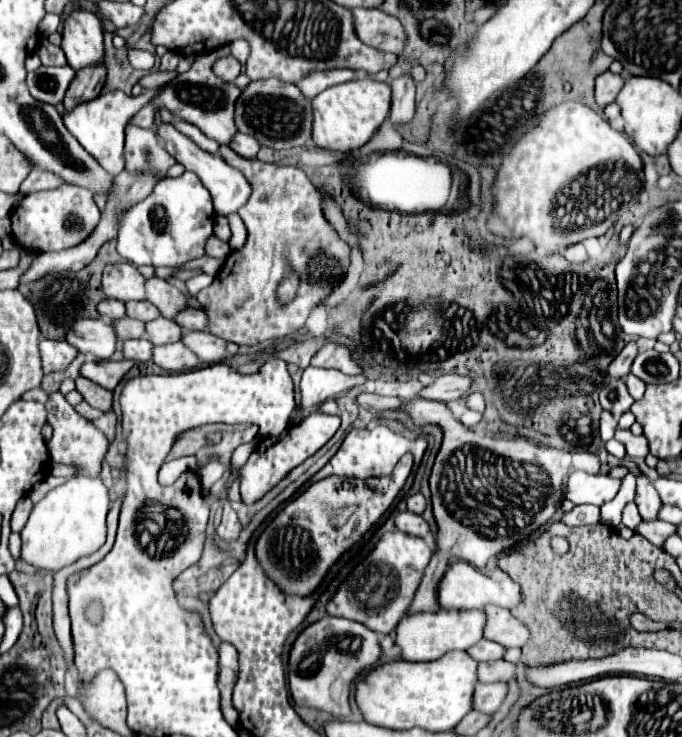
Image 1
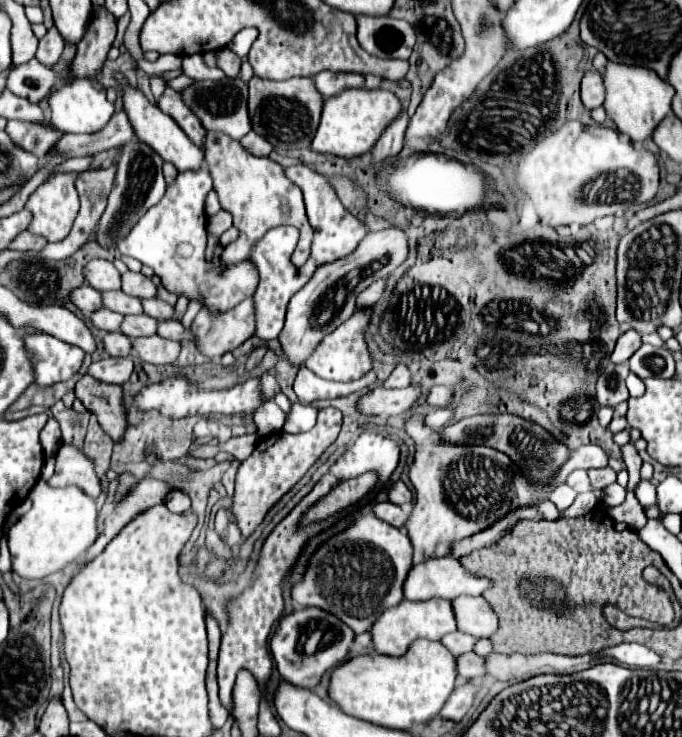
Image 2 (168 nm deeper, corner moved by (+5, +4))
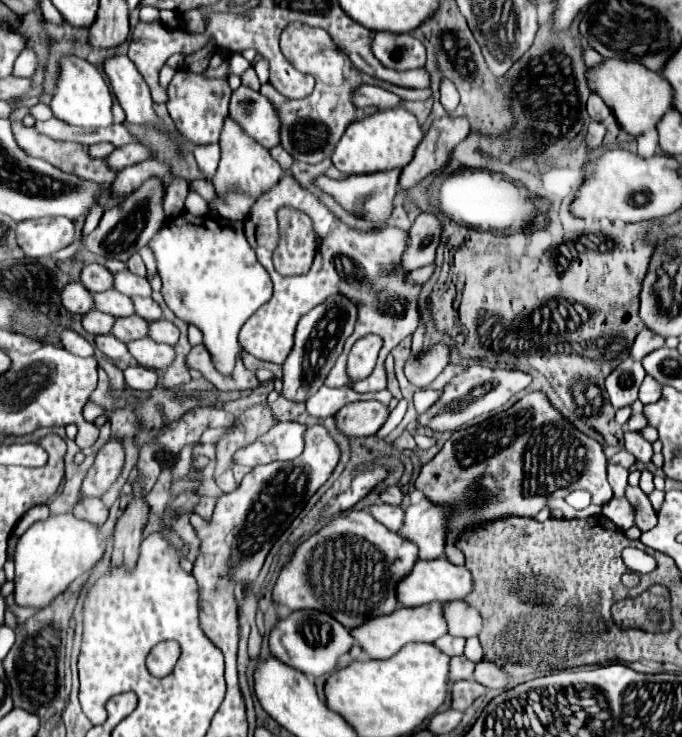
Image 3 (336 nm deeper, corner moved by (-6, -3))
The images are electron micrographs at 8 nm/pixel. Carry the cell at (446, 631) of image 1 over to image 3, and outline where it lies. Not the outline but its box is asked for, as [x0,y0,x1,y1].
[351,604,447,660]

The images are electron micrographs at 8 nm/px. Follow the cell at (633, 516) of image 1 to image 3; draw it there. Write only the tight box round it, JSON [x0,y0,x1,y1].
[607,466,629,498]

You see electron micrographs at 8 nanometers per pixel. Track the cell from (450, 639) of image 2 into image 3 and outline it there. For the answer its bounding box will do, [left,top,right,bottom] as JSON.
[433,634,465,656]

